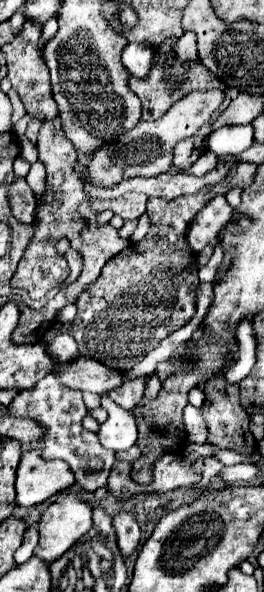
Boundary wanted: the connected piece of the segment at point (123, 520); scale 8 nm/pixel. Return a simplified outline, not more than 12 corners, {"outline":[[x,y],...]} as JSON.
{"outline":[[132,512],[114,516],[122,556],[130,556],[140,540]]}

